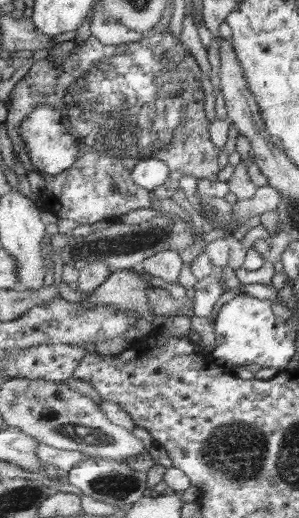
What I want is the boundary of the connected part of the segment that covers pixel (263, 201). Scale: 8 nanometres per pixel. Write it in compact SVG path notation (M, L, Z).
M269 183L260 187L254 198L236 202L234 224L243 225L250 215L260 216L263 213L268 213L268 211L277 211L282 197L282 193L271 187Z

